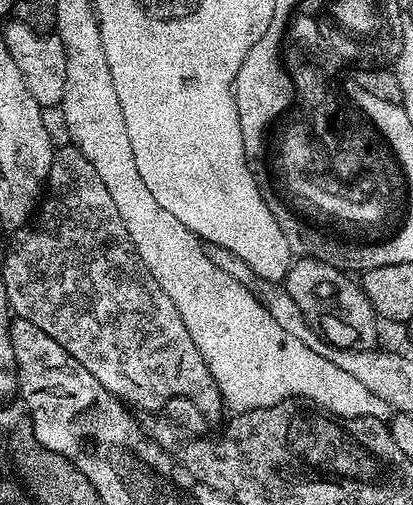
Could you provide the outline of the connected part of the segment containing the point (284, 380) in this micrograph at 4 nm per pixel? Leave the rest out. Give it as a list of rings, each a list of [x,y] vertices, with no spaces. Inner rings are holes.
[[[69,58],[66,62],[66,90],[58,108],[59,111],[64,111],[64,124],[68,127],[67,139],[78,150],[82,150],[82,154],[86,154],[90,166],[94,166],[94,171],[98,173],[98,178],[102,178],[106,190],[110,190],[110,198],[114,198],[114,206],[118,206],[118,214],[122,214],[126,234],[130,234],[130,242],[146,270],[154,282],[162,286],[170,302],[178,306],[178,314],[182,314],[182,322],[186,322],[186,330],[190,330],[190,338],[194,338],[194,346],[198,346],[225,405],[244,406],[249,402],[290,400],[296,398],[299,392],[308,392],[308,400],[314,404],[324,400],[324,405],[328,404],[325,408],[327,412],[336,408],[333,413],[336,416],[342,412],[376,412],[376,408],[360,408],[360,392],[328,392],[328,364],[324,364],[326,358],[322,358],[322,354],[312,356],[314,350],[310,350],[310,346],[300,348],[298,338],[286,334],[286,330],[282,330],[282,326],[270,318],[260,299],[242,282],[230,278],[226,270],[218,270],[218,266],[210,262],[205,245],[196,235],[182,226],[182,222],[178,222],[170,210],[162,210],[162,206],[158,206],[154,194],[146,190],[146,182],[142,182],[138,166],[134,166],[134,150],[130,150],[130,134],[126,134],[122,106],[118,106],[118,94],[103,58]]]

